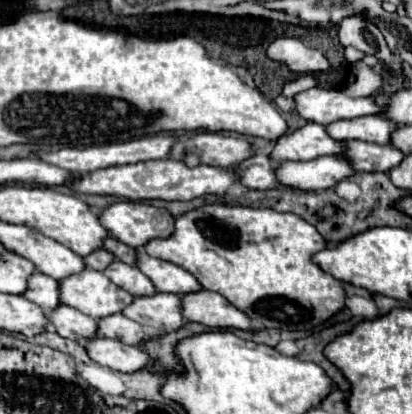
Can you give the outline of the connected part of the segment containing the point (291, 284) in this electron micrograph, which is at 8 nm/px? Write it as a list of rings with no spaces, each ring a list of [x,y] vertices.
[[[211,204],[191,210],[177,218],[175,234],[165,240],[147,242],[143,250],[167,262],[173,262],[187,272],[195,274],[203,282],[205,290],[219,292],[229,298],[233,306],[251,314],[259,328],[277,328],[277,330],[311,330],[327,322],[339,310],[345,308],[345,290],[343,284],[331,274],[323,272],[311,258],[313,254],[327,248],[325,238],[317,228],[297,214],[281,214],[269,208],[249,208],[249,206],[225,206]]]

